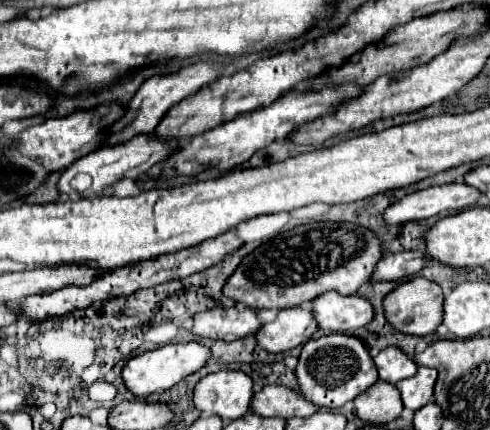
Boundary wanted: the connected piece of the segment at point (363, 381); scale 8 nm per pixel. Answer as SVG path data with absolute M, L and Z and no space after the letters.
M331 333L307 341L303 345L295 373L301 393L317 407L329 407L329 409L337 409L347 401L353 401L357 395L367 391L379 379L373 357L369 355L363 341L343 333Z

